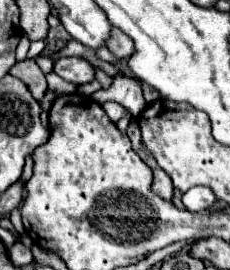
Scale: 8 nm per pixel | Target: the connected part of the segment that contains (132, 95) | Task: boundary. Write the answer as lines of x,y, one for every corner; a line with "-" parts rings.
126,74
114,76
110,88
102,88
102,90
94,92
92,98
98,104
104,104
106,100
114,100
114,102
126,106
132,112
132,116
138,116
146,108
146,102
142,96
142,84
138,82
138,78
126,76

